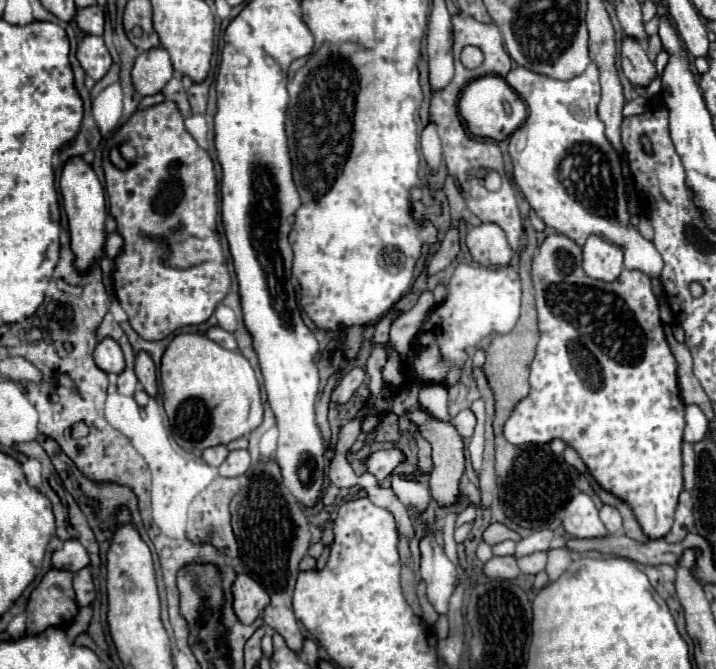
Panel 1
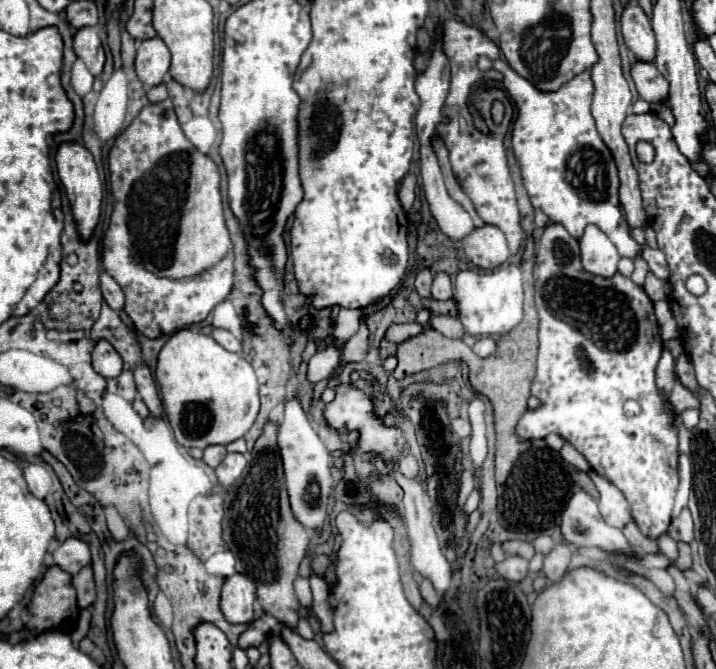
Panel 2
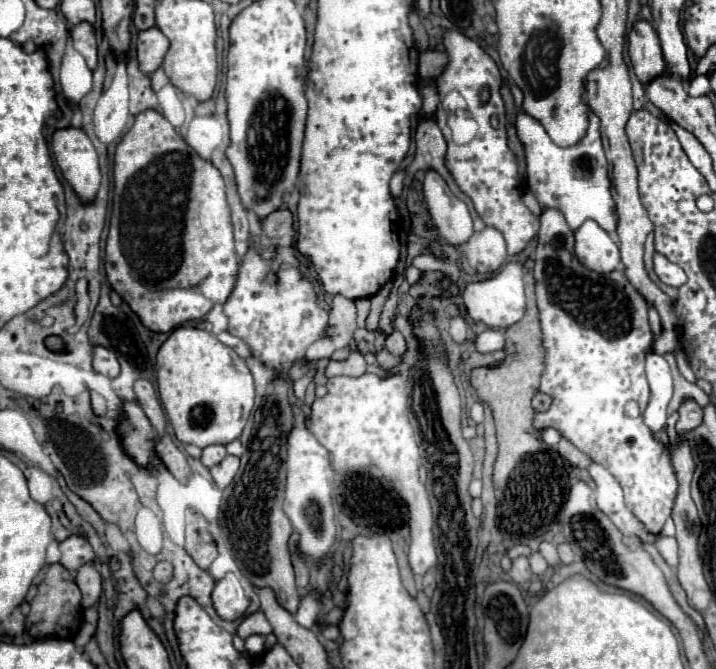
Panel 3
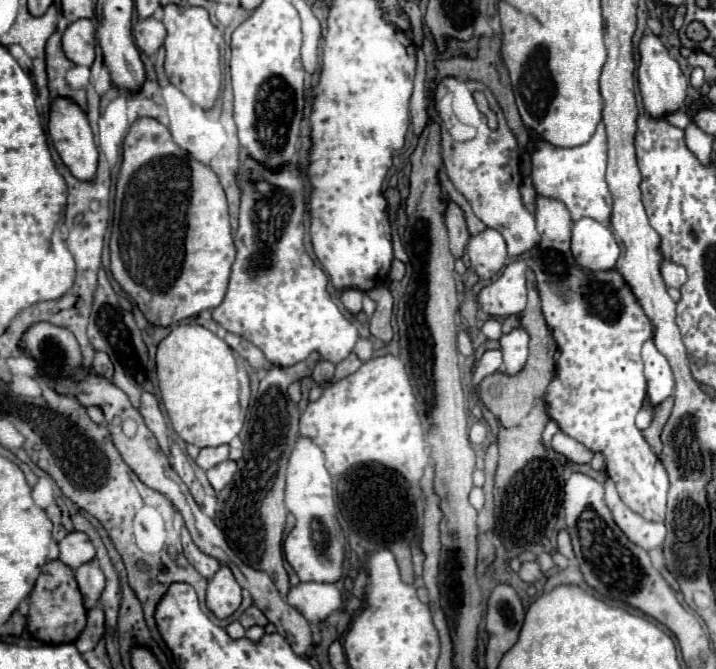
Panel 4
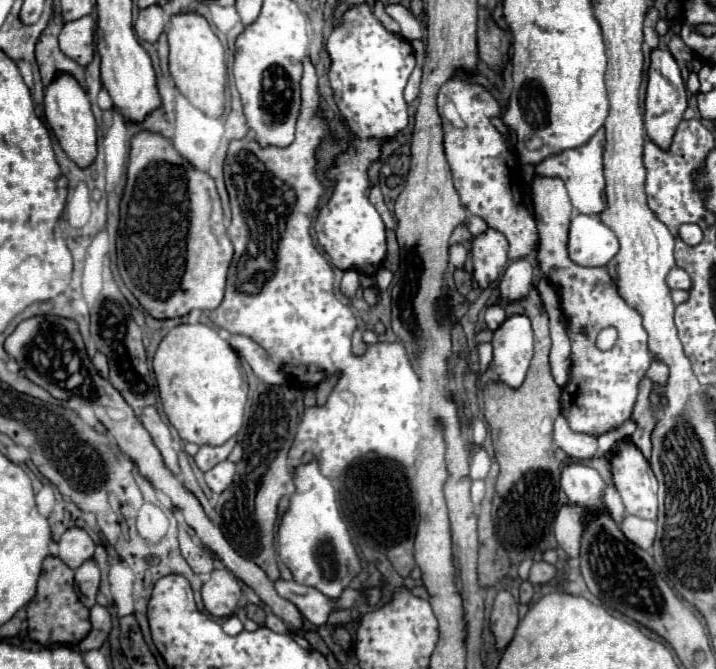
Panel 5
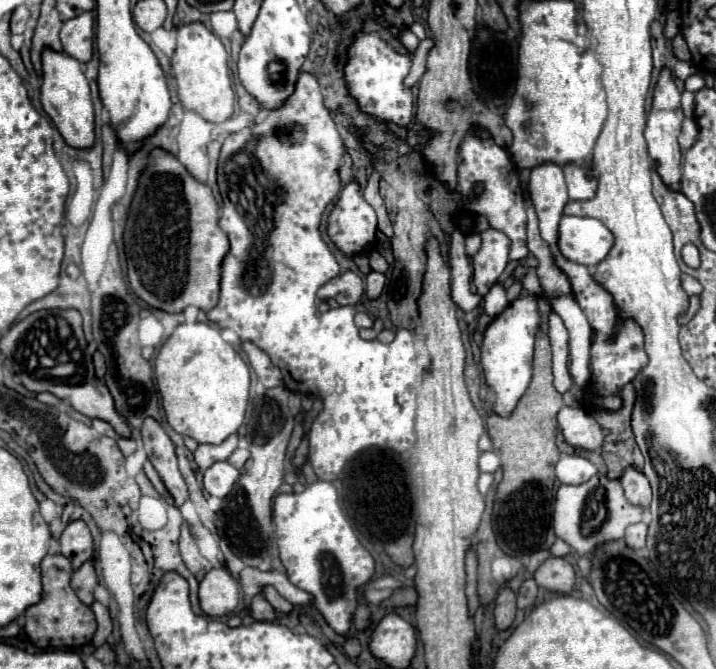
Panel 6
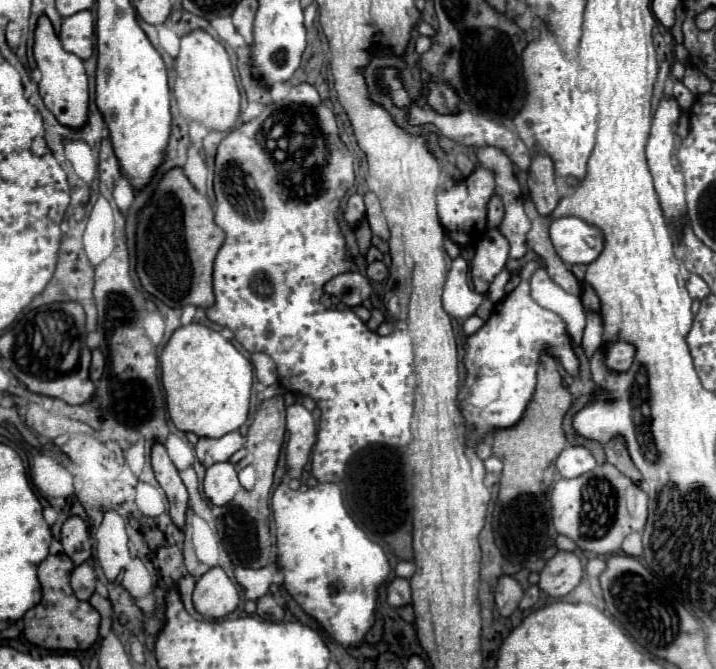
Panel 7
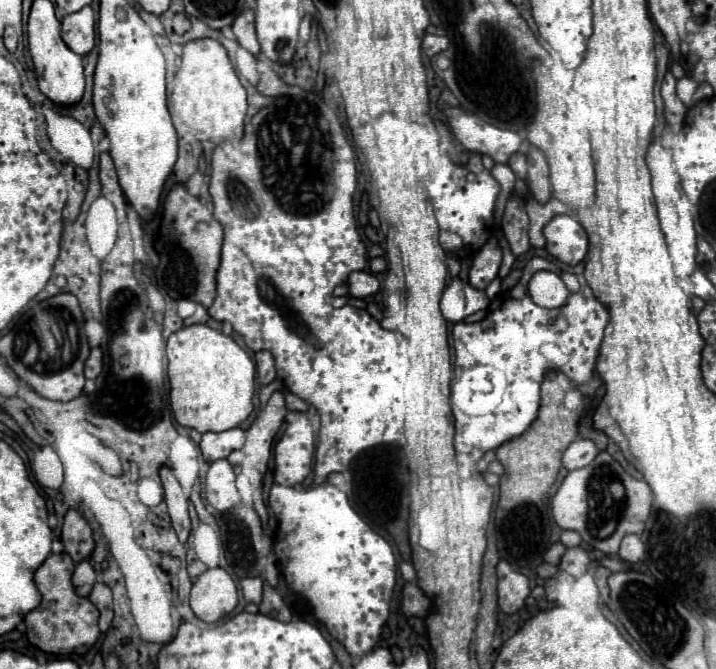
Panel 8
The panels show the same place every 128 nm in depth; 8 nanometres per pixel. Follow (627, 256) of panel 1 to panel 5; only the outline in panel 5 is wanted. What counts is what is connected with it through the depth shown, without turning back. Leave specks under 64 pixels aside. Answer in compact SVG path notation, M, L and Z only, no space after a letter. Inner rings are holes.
M600 128L588 144L574 148L574 150L564 150L560 154L552 154L544 158L540 164L536 164L536 176L548 176L548 178L562 178L570 196L572 206L580 214L590 214L598 216L606 210L606 194L604 194L604 174L602 174L602 152L604 152L604 128ZM678 266L670 270L666 282L668 282L670 288L680 288L680 290L688 290L690 288L690 276L682 268L678 268Z

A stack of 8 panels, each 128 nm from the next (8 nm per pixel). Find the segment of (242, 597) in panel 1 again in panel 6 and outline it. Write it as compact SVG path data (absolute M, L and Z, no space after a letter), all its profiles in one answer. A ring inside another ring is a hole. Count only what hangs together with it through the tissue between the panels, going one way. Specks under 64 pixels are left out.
M212 568L200 582L200 606L208 616L220 618L232 614L238 598L238 582L224 568Z

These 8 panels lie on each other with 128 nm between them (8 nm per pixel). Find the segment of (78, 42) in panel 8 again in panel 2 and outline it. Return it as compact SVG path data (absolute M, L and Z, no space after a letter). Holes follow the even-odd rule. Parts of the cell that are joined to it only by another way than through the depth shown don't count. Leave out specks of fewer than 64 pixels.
M93 27L78 30L78 34L74 36L74 52L78 58L84 60L84 64L94 76L100 76L104 62L106 62L106 54L104 54L102 42Z

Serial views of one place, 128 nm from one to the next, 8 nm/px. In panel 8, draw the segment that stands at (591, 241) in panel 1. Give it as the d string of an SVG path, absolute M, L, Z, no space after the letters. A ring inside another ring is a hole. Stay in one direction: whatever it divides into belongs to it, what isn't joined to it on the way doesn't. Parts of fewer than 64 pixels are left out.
M568 214L554 216L546 228L546 250L564 264L576 266L588 254L588 234L580 222Z

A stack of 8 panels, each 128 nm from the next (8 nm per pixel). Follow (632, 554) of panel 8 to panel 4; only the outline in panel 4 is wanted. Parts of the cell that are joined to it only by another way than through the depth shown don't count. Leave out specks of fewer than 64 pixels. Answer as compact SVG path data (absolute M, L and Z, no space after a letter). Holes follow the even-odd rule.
M610 478L604 482L604 502L610 508L612 518L620 526L620 530L628 536L628 540L632 540L634 544L640 544L640 548L652 550L652 548L658 548L666 540L666 526L644 520L642 516L632 512L620 500L616 492L616 484Z

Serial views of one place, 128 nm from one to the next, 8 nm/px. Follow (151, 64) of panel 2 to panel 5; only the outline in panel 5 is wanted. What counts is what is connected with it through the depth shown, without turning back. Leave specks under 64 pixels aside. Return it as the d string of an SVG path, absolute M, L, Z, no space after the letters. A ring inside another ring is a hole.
M154 4L150 8L140 10L136 24L134 24L134 30L136 30L140 40L156 42L158 36L164 32L164 26L166 26L166 16L164 16L162 8Z

